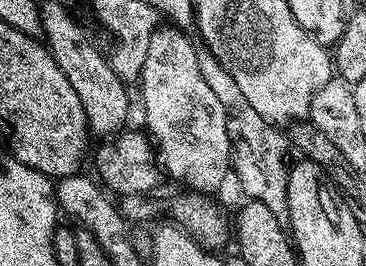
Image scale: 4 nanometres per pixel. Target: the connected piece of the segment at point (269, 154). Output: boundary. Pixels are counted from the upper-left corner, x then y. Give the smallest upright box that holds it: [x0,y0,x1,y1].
[196,49,290,221]

